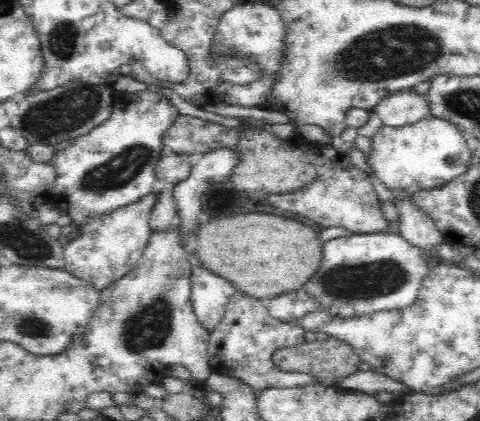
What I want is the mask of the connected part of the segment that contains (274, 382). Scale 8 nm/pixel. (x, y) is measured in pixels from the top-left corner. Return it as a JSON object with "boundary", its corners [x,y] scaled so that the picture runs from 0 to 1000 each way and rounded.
{"boundary":[[[492,691],[473,727],[469,751],[438,789],[433,808],[440,886],[500,903],[538,931],[554,922],[615,922],[660,910],[629,886],[588,884],[569,862],[567,846],[588,827],[606,827],[633,812],[633,784],[613,765],[569,755],[548,715]]]}

